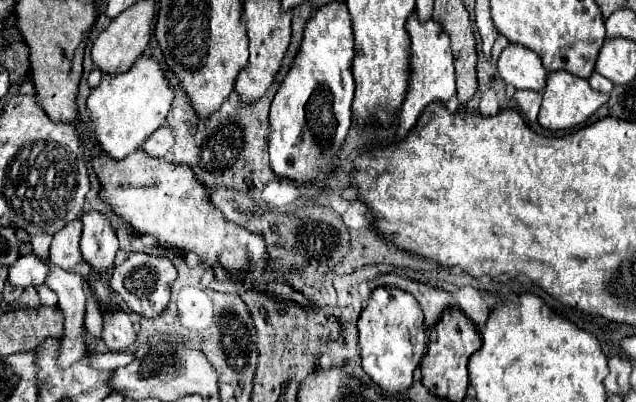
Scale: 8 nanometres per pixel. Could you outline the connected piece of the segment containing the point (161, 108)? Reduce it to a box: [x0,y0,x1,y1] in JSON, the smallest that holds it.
[87,56,175,160]

